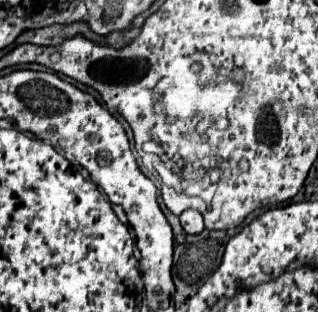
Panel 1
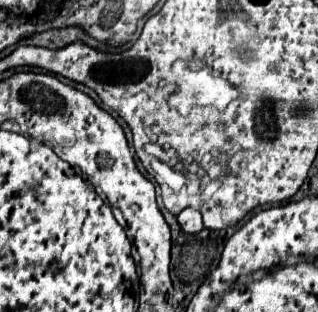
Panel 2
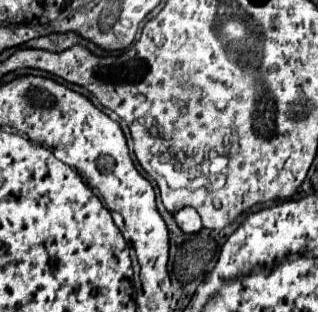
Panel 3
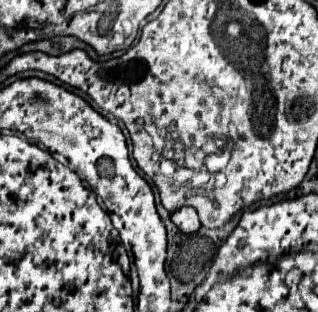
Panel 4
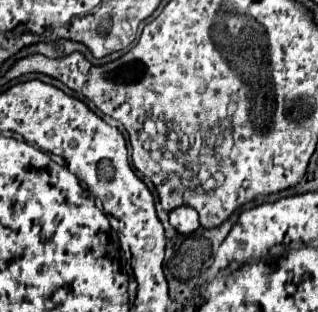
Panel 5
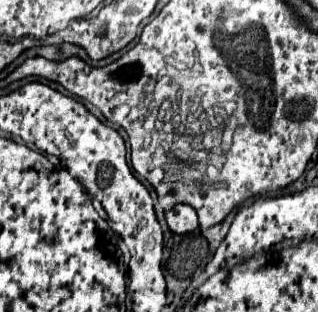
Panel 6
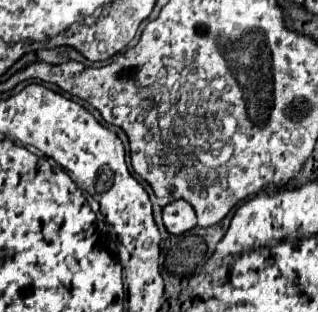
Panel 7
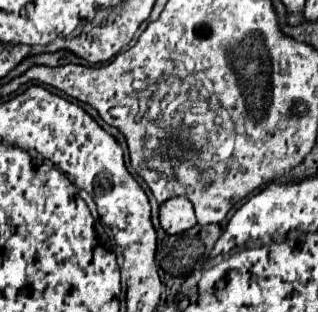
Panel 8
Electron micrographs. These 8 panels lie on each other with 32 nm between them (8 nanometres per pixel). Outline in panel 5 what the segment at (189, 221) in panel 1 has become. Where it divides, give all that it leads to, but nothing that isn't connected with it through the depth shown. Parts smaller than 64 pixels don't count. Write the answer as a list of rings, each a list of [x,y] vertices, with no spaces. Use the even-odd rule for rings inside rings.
[[[180,206],[180,208],[170,212],[170,224],[182,234],[192,234],[194,230],[200,228],[198,212],[190,206]]]

